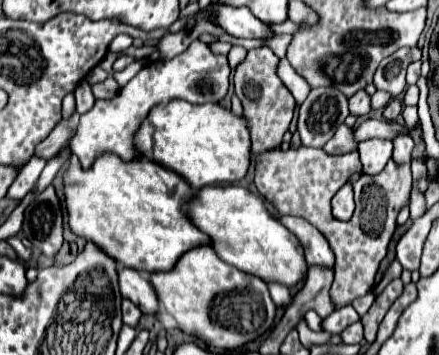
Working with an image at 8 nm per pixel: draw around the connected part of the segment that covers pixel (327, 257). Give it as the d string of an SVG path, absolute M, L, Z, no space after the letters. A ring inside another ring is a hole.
M280 217L280 223L290 229L298 241L302 241L302 249L306 253L306 263L308 267L326 267L332 269L334 265L334 253L322 233L318 233L316 227L312 227L306 219L302 217Z

